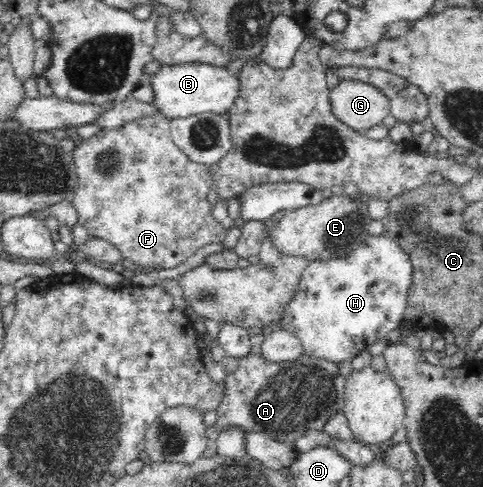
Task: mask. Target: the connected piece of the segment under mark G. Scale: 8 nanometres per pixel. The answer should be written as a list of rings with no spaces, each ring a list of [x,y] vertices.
[[[341,80],[330,94],[333,114],[359,132],[391,115],[391,101],[379,88],[360,80]]]

